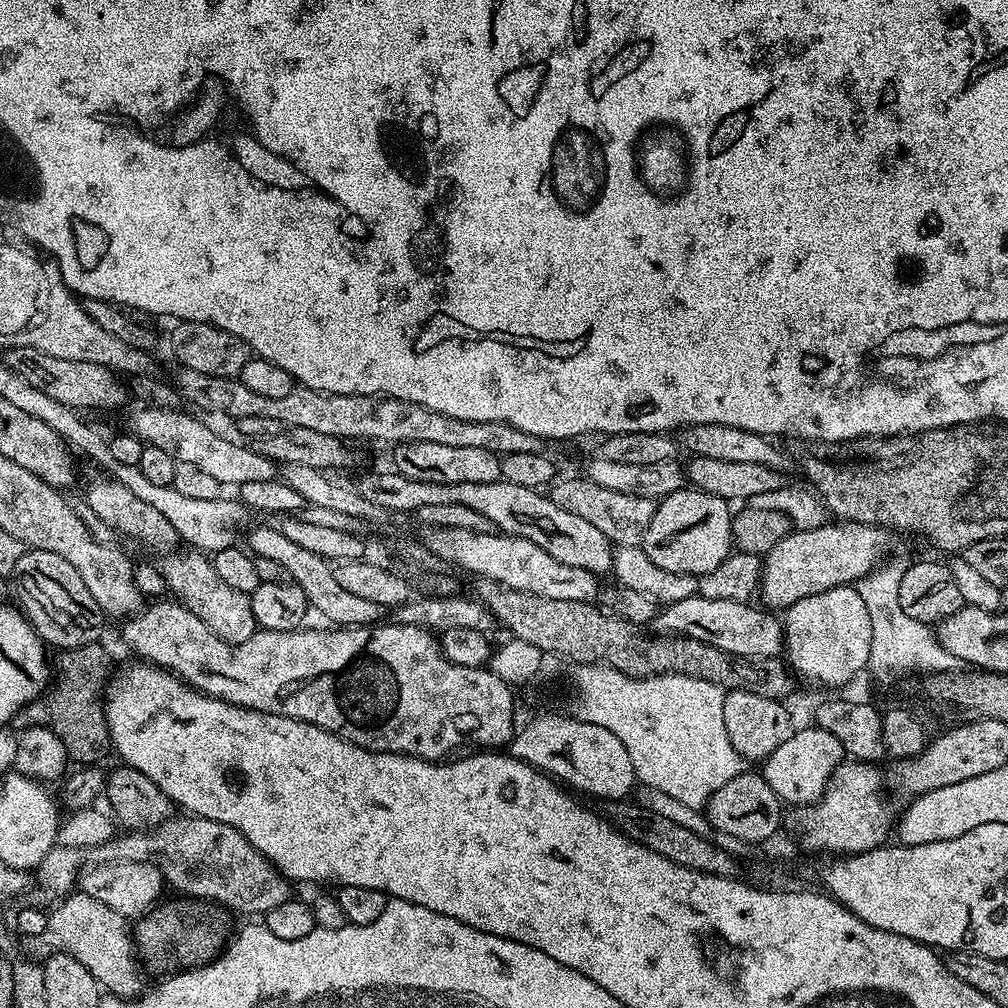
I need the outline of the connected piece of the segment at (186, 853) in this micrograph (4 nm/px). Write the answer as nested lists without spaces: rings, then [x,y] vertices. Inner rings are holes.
[[[176,814],[166,819],[156,828],[149,830],[128,830],[115,835],[105,844],[94,849],[95,863],[117,864],[118,862],[146,862],[152,864],[164,875],[164,883],[169,889],[177,888],[177,893],[188,898],[205,902],[215,902],[233,913],[245,912],[248,918],[257,912],[263,914],[274,910],[274,906],[282,906],[282,902],[290,899],[289,881],[274,867],[234,826],[226,826],[226,822],[214,822],[210,818],[191,814]]]

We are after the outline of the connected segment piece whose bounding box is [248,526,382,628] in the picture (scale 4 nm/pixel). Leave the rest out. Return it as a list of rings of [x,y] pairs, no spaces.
[[[279,527],[256,528],[249,534],[248,540],[253,557],[271,558],[286,569],[291,583],[297,584],[306,594],[311,611],[321,612],[327,623],[332,626],[355,628],[359,626],[375,626],[381,623],[382,610],[378,602],[369,602],[366,598],[358,598],[349,594],[343,586],[338,586],[335,575],[330,571],[329,561],[323,560],[318,554],[310,554],[303,546],[290,542],[286,534],[280,532]]]

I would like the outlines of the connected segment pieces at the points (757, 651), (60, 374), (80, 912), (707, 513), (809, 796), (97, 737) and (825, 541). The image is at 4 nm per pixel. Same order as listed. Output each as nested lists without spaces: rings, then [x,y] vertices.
[[[702,595],[682,598],[682,602],[667,605],[656,616],[654,628],[657,633],[673,636],[689,636],[698,642],[718,646],[735,656],[761,660],[779,657],[784,652],[784,625],[776,620],[771,611],[751,608],[751,603],[742,600],[711,600]]]
[[[34,346],[3,349],[2,359],[10,370],[14,370],[19,377],[26,378],[35,389],[42,390],[47,397],[75,410],[120,408],[130,400],[129,385],[106,366],[98,366],[98,362],[74,362],[71,358],[54,358],[54,354],[42,354],[42,350],[34,350]]]
[[[79,890],[63,897],[55,908],[56,913],[53,911],[49,915],[42,937],[42,943],[48,950],[69,952],[71,956],[78,958],[78,962],[82,962],[82,966],[86,966],[90,974],[94,974],[105,993],[121,998],[135,998],[145,991],[145,973],[138,967],[134,936],[125,917],[110,910],[110,906],[98,902],[98,898],[90,898],[90,894]]]
[[[691,486],[679,488],[674,494],[657,503],[654,518],[644,531],[643,550],[646,558],[662,570],[702,577],[710,574],[734,551],[732,543],[732,518],[729,501],[714,494],[706,494]]]
[[[809,726],[809,728],[797,727],[774,754],[763,761],[762,775],[766,782],[770,782],[770,790],[778,794],[778,798],[785,805],[803,806],[814,804],[820,799],[820,795],[826,790],[828,779],[834,774],[838,765],[845,763],[846,753],[843,746],[826,730]]]
[[[103,643],[87,644],[77,648],[66,648],[55,657],[54,683],[47,690],[41,692],[37,700],[26,705],[11,722],[16,730],[25,728],[45,728],[62,742],[69,761],[80,766],[96,766],[101,763],[107,752],[110,752],[108,738],[108,723],[104,713],[105,701],[102,693],[113,671],[112,660],[103,648]]]
[[[825,522],[816,528],[789,531],[788,536],[782,538],[782,542],[778,542],[778,546],[774,546],[774,550],[770,550],[767,556],[763,557],[758,593],[759,599],[764,599],[763,607],[768,610],[786,610],[794,606],[794,602],[802,602],[802,598],[855,585],[863,576],[868,576],[875,568],[880,567],[887,557],[884,555],[892,548],[892,536],[893,533],[886,528],[847,522]]]

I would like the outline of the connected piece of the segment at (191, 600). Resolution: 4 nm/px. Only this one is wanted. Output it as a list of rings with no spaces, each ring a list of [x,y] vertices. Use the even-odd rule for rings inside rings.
[[[172,550],[167,553],[164,561],[159,561],[158,567],[164,587],[179,603],[189,608],[218,638],[222,638],[231,644],[246,642],[258,630],[254,610],[252,609],[252,598],[249,593],[242,590],[233,590],[227,582],[222,582],[218,574],[212,568],[211,559],[202,551],[197,550]]]

